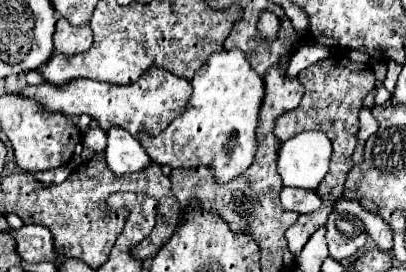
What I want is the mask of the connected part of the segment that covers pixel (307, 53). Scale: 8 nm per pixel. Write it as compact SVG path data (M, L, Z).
M303 44L287 62L285 76L287 78L297 78L297 74L309 66L313 66L317 60L323 60L329 56L329 48L323 48L319 44Z

